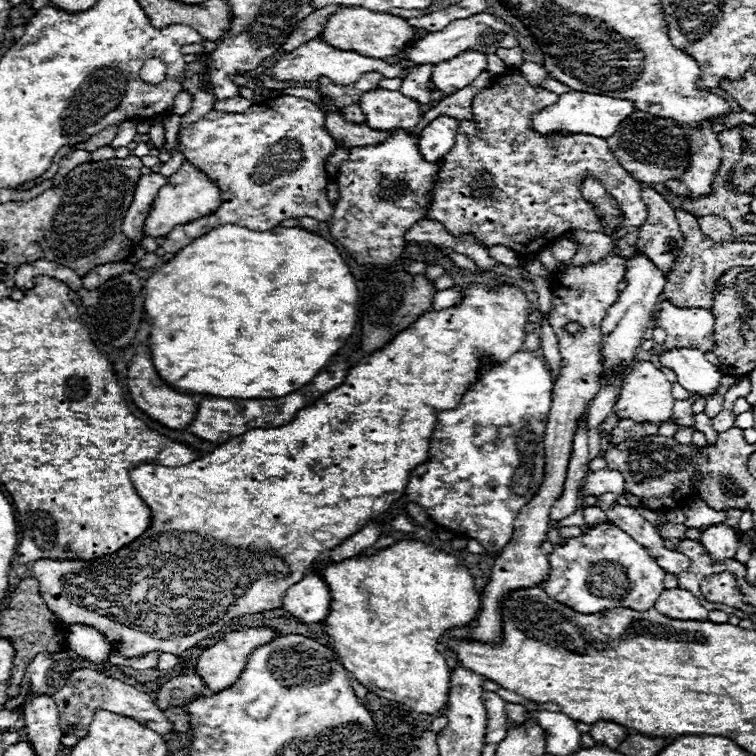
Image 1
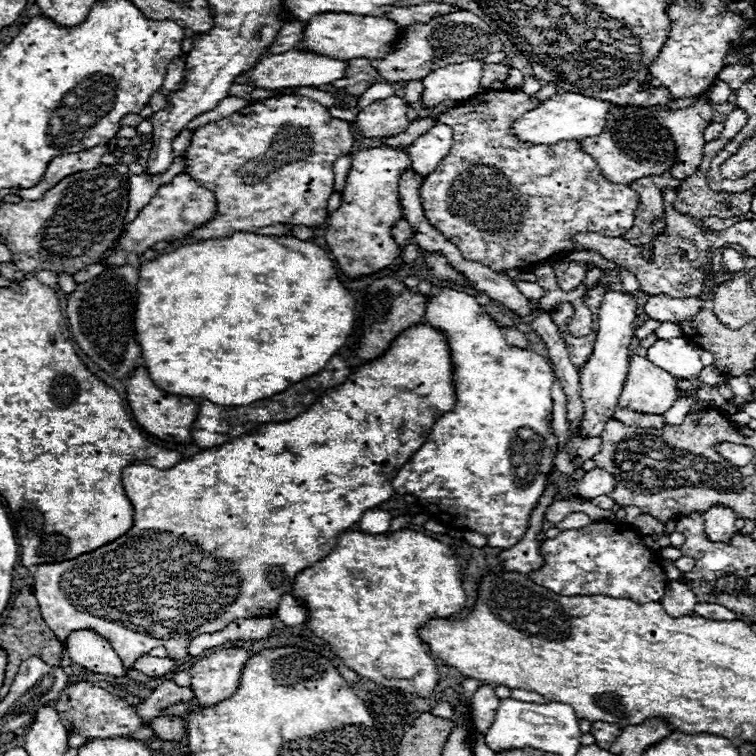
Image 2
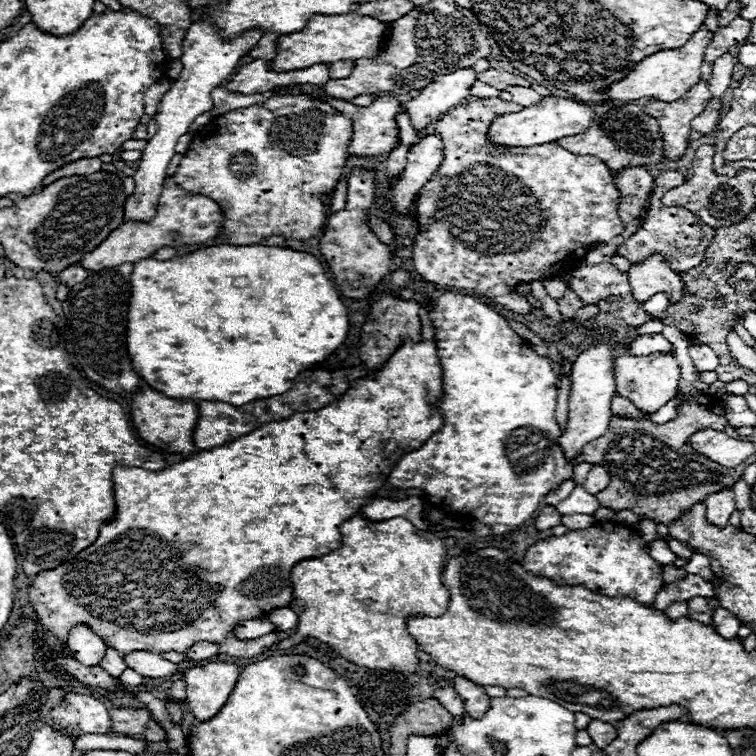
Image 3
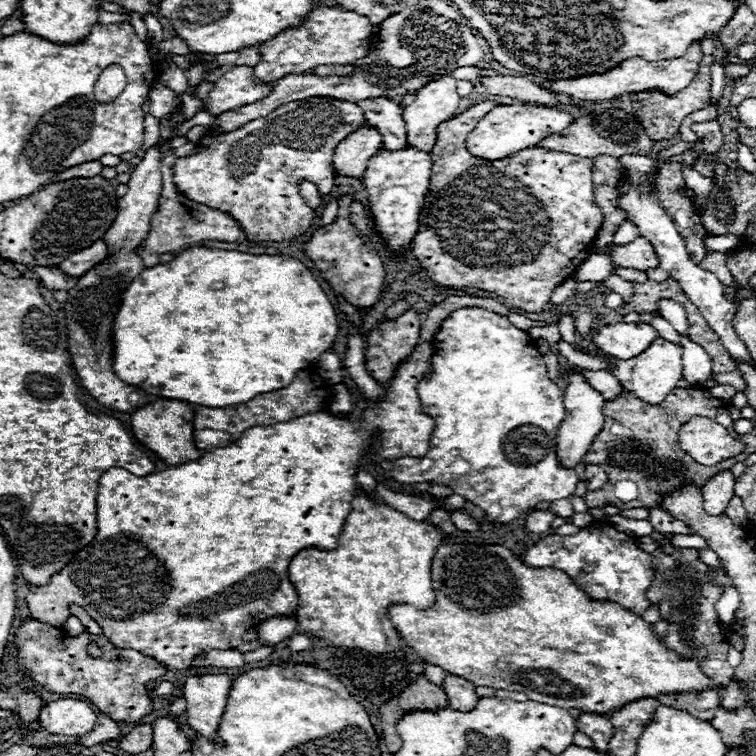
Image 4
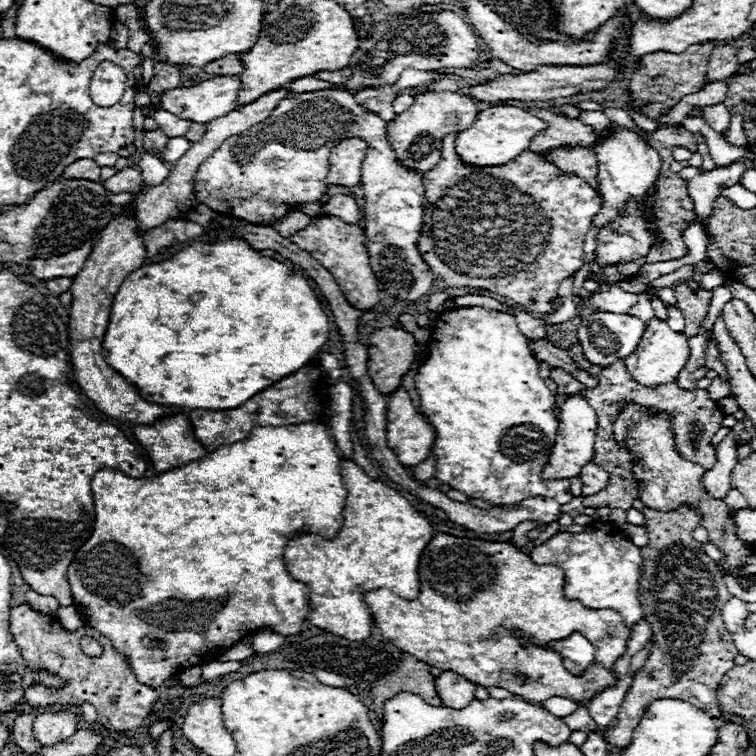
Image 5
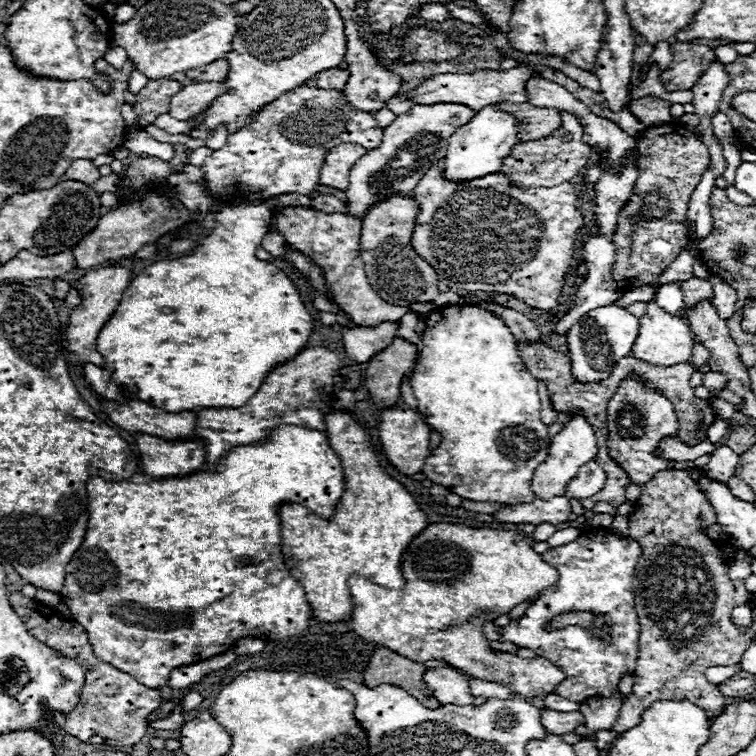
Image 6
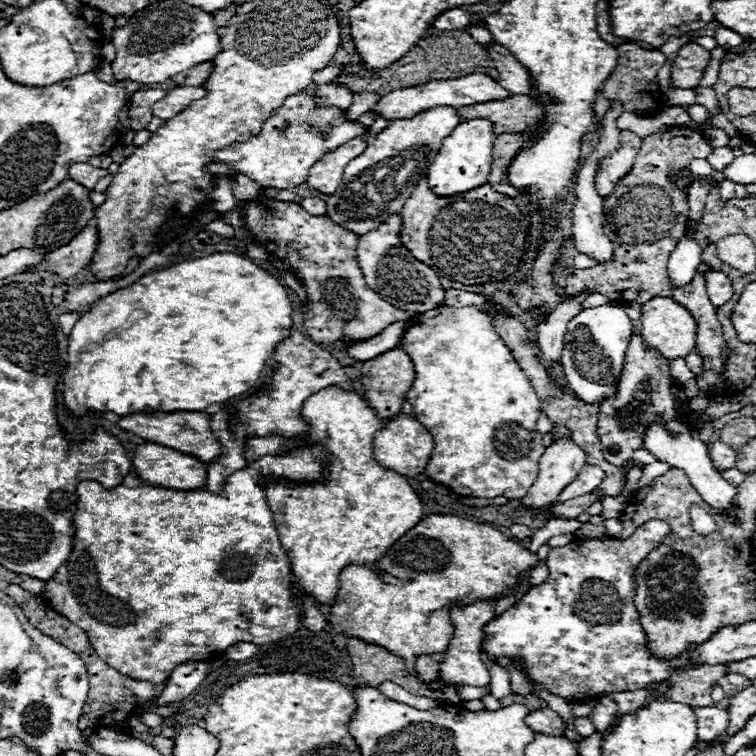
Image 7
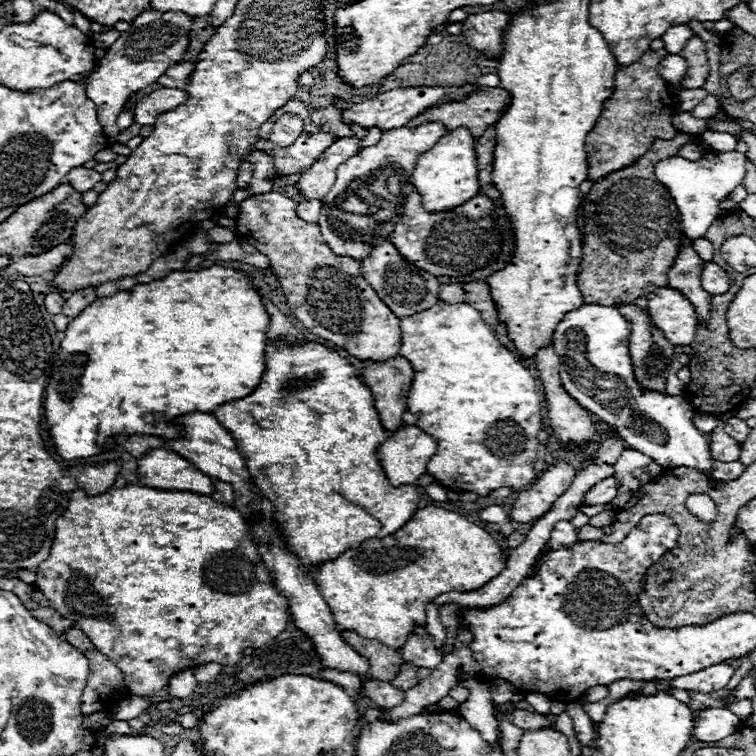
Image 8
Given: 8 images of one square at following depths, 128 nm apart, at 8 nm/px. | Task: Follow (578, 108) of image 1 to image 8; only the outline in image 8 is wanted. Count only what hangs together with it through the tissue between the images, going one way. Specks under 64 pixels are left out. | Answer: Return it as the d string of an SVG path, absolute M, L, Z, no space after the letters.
M464 126L450 130L440 142L424 152L424 156L418 160L414 174L412 174L412 184L414 188L422 194L422 204L428 208L428 212L442 212L446 208L456 208L464 204L464 200L470 200L472 196L478 194L480 182L478 182L478 158L474 150L476 138L472 132Z

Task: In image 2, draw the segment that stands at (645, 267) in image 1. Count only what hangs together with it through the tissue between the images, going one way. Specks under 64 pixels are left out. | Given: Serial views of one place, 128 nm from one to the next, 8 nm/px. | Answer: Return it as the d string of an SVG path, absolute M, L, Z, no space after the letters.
M608 292L602 300L598 314L598 336L590 360L580 368L580 390L584 400L584 420L582 430L588 436L600 436L604 424L612 418L622 392L622 384L628 374L628 362L632 356L632 340L636 330L636 310L638 300L632 292Z

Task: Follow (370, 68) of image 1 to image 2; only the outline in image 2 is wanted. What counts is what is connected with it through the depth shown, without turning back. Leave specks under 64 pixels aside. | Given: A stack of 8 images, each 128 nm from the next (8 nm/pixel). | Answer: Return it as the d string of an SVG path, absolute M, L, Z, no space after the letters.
M290 50L286 54L272 54L272 56L264 56L252 70L250 70L250 84L254 88L298 88L298 86L322 86L322 84L330 84L334 80L340 80L346 76L346 68L348 62L346 60L338 60L338 58L330 58L330 56L322 56L322 54L314 54L314 52L306 52L306 50Z

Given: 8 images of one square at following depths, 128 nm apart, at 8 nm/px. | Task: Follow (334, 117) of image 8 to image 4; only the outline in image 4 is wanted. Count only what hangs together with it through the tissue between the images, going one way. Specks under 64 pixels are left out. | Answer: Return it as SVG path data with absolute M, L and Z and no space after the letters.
M346 64L346 66L318 66L312 72L318 76L348 76L352 70L354 66Z

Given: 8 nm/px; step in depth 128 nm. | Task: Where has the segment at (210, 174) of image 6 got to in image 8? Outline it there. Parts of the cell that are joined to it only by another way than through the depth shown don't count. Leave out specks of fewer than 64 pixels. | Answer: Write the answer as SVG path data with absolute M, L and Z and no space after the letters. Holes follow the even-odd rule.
M290 100L286 106L278 108L276 114L272 114L272 120L266 120L266 122L260 126L260 136L262 136L262 140L256 144L256 150L262 150L262 152L266 152L268 156L274 158L274 176L272 176L272 182L276 180L278 174L280 174L280 176L288 176L288 174L296 174L296 172L308 170L308 168L320 158L320 154L326 152L326 150L338 140L334 134L324 132L320 126L316 126L316 124L310 120L310 114L308 114L306 104L300 102L300 100ZM284 114L298 114L298 116L304 120L304 132L296 138L294 144L290 144L290 146L286 146L286 148L280 148L280 146L274 146L272 142L268 142L266 138L268 138L268 134L270 134L270 130L272 130L272 124L274 124L280 116L284 116Z

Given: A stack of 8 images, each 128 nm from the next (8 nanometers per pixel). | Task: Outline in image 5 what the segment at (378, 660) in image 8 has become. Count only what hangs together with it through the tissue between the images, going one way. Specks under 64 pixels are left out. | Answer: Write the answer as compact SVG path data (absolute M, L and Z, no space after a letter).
M406 654L400 666L392 674L376 680L372 686L372 700L374 700L374 712L378 716L378 722L382 722L382 716L384 716L382 714L384 702L394 698L400 692L418 694L426 704L432 704L432 706L442 704L434 686L434 676L430 674L430 666Z

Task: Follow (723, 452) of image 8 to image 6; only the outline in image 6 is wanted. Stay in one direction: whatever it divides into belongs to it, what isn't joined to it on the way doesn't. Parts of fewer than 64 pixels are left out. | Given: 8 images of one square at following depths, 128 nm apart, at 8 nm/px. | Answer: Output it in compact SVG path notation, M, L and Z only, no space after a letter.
M726 444L718 446L712 454L710 454L710 462L704 466L708 476L716 482L722 482L722 484L728 484L728 480L734 476L734 468L738 464L738 454L728 448Z

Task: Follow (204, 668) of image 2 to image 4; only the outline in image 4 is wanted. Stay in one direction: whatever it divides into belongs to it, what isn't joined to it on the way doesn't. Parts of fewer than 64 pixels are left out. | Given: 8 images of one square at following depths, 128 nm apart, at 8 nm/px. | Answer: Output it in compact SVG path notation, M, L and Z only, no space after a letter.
M206 674L188 676L184 682L186 718L196 734L210 738L216 734L222 712L226 708L232 678L228 674Z

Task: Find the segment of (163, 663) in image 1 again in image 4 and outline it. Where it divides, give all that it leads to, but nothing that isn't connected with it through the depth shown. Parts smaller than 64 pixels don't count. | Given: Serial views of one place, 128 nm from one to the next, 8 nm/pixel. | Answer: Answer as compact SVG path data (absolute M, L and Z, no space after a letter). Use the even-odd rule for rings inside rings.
M26 620L20 626L16 644L20 654L20 670L24 670L32 680L36 680L38 686L58 694L86 696L100 712L108 714L118 724L138 722L152 710L152 702L148 698L148 684L168 672L164 664L140 654L138 650L114 648L106 640L106 636L92 636L84 632L82 636L72 638L66 636L62 628L52 628L38 620ZM92 642L96 642L102 648L100 658L92 658L88 654L88 644Z

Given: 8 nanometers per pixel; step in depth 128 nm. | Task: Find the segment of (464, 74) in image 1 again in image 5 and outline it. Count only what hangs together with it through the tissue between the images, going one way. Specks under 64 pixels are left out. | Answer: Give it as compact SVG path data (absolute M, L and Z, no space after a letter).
M422 92L416 94L414 104L396 116L392 124L388 124L388 140L402 164L408 168L416 168L418 172L428 172L440 160L442 138L448 132L460 132L468 128L476 120L478 108L476 104L458 92Z

